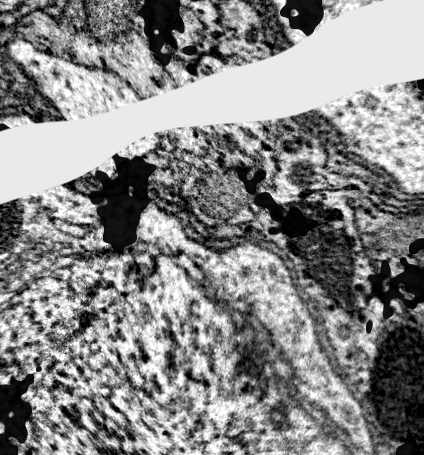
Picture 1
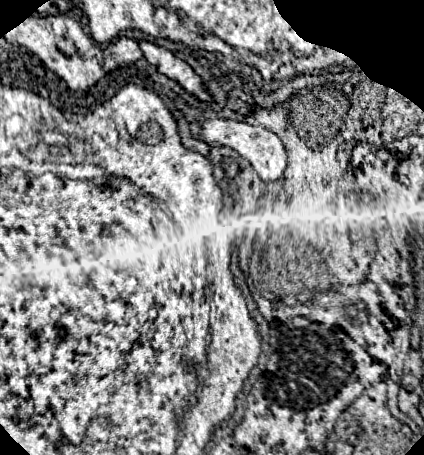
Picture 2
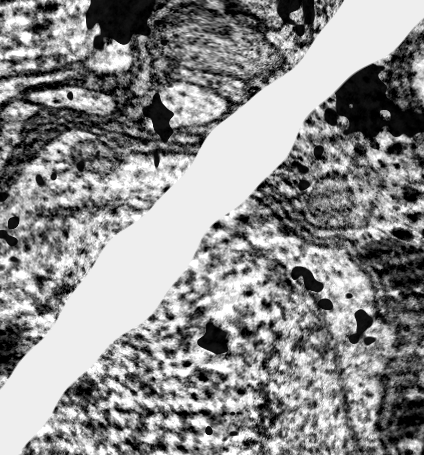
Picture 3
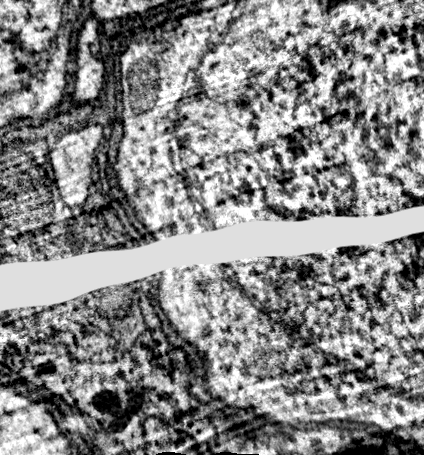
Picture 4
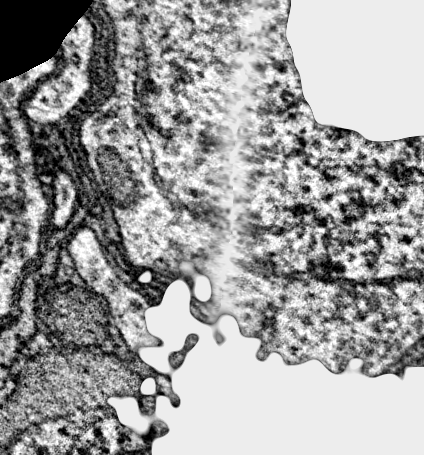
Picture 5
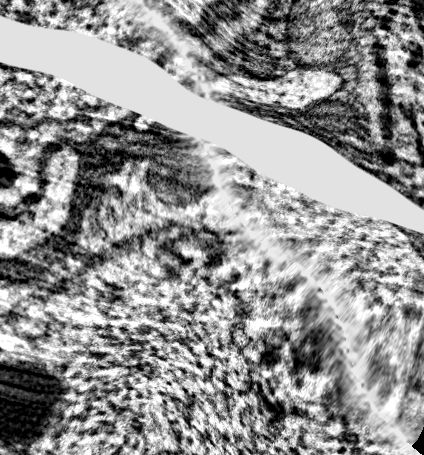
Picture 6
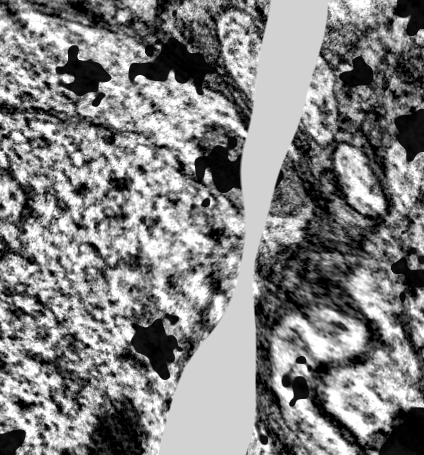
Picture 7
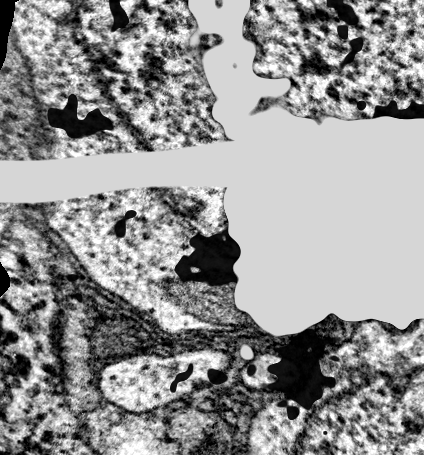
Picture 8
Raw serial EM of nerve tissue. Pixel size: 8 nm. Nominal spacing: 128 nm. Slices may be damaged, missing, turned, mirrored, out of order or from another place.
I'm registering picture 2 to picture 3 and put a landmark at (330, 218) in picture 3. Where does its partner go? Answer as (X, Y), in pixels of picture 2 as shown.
(289, 287)

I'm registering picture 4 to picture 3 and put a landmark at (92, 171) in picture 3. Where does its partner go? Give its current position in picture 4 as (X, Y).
(162, 69)

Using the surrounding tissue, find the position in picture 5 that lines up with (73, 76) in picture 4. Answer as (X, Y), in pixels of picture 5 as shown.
(44, 187)

